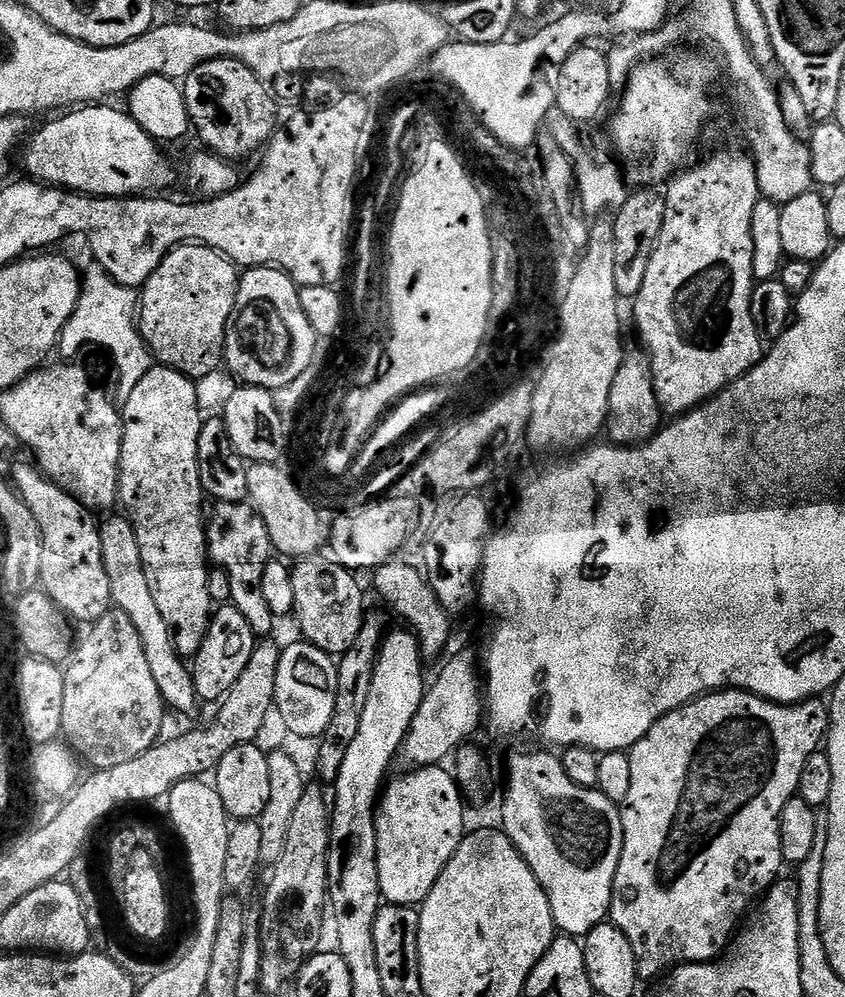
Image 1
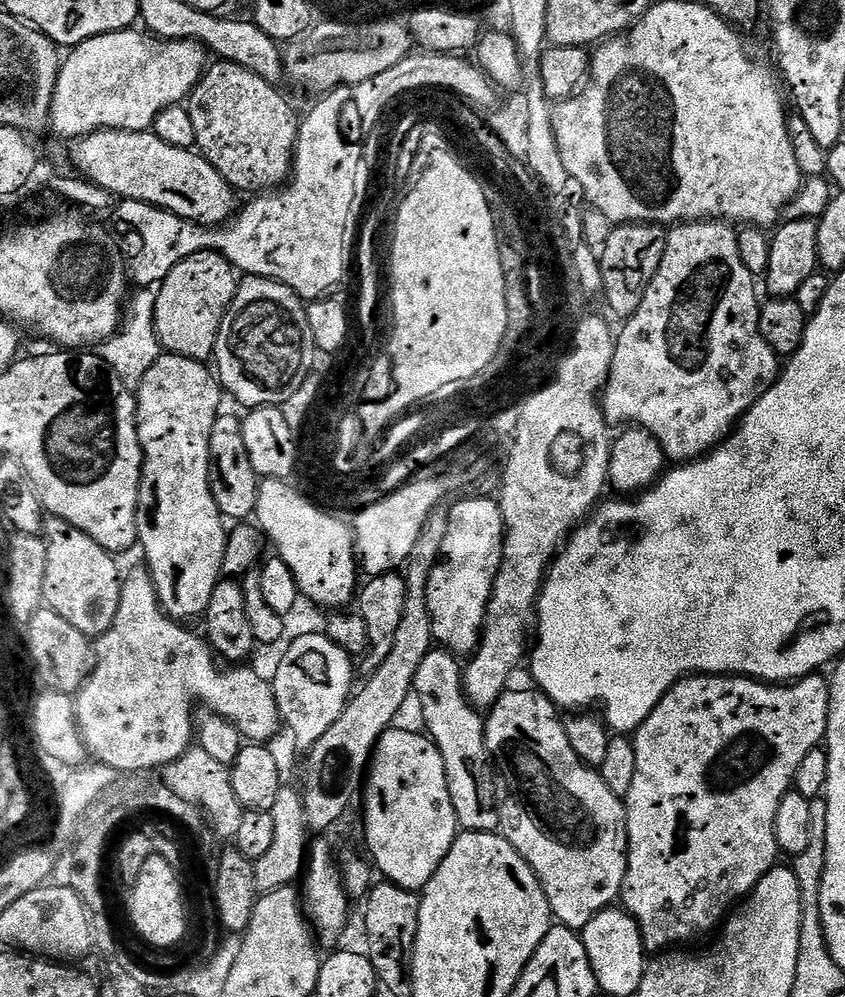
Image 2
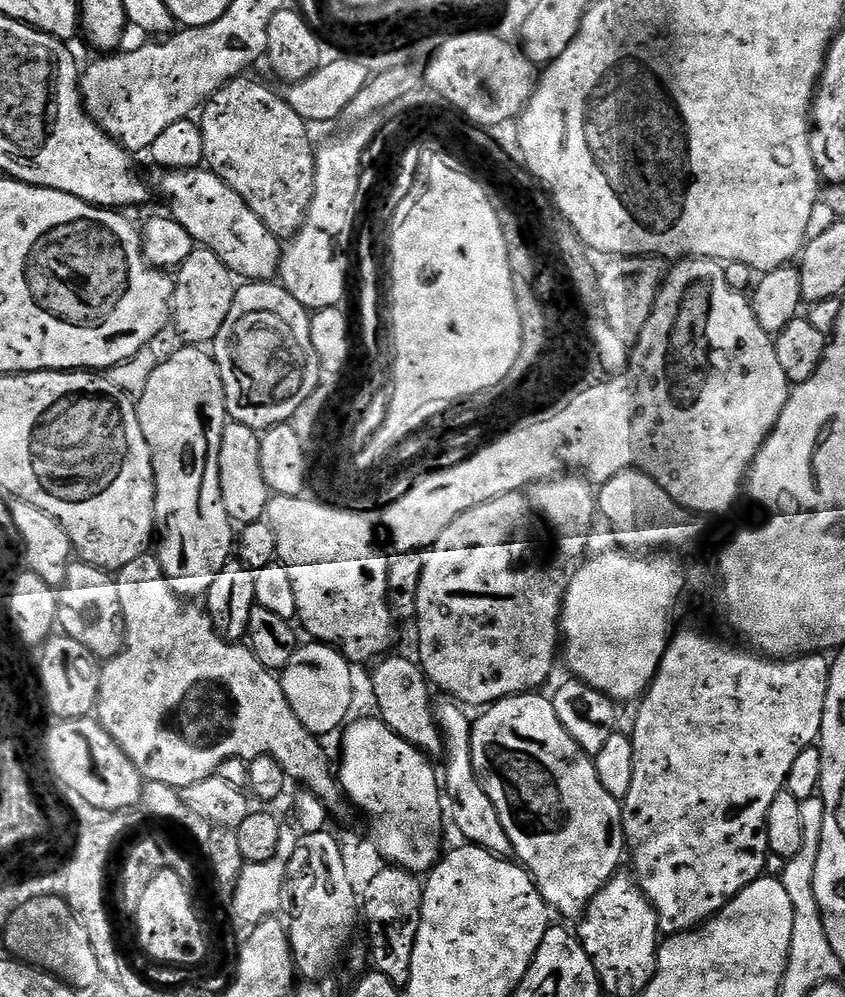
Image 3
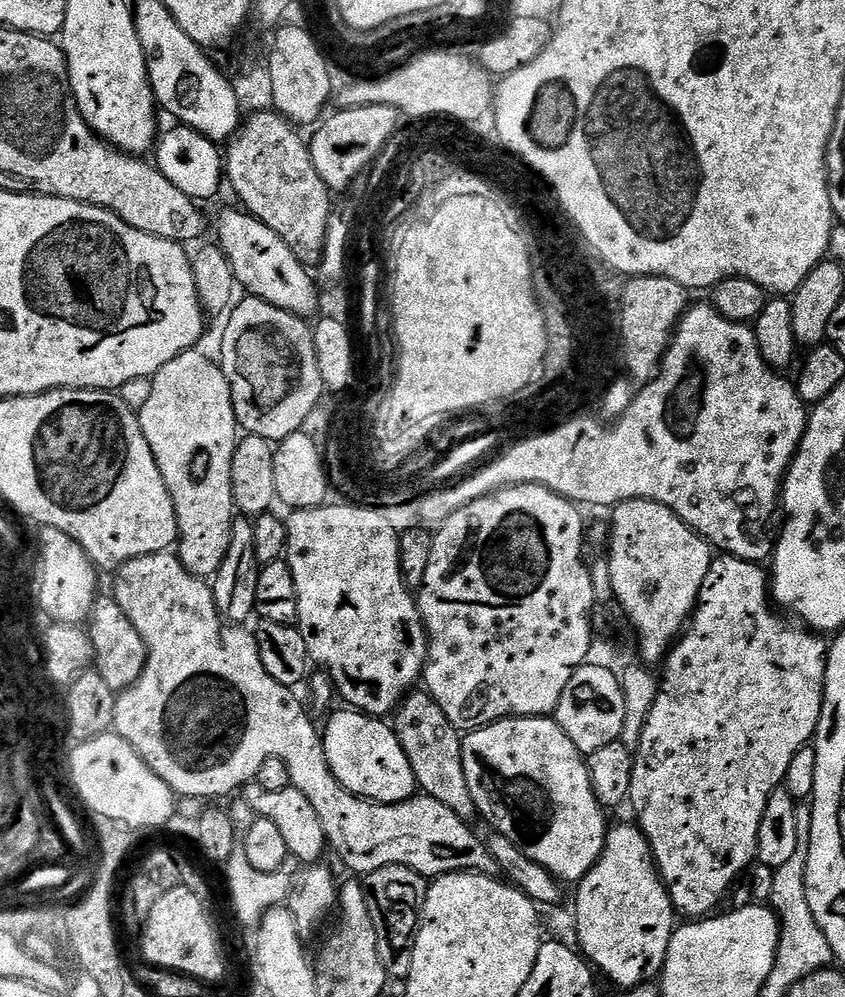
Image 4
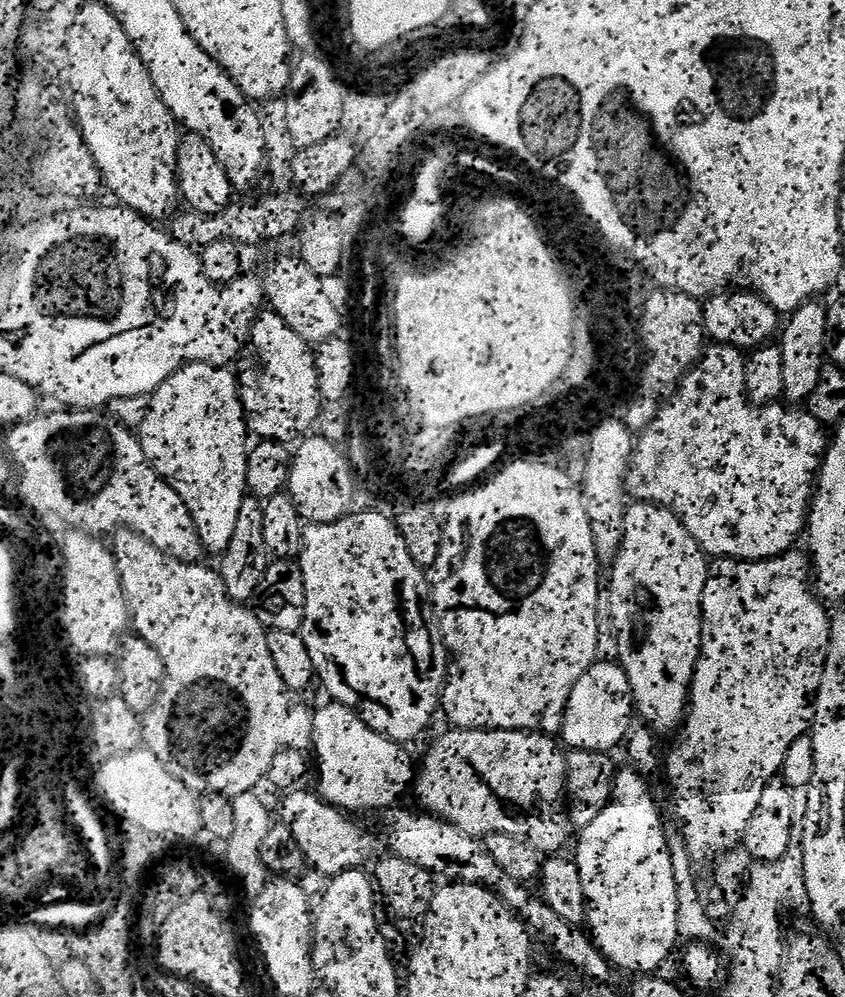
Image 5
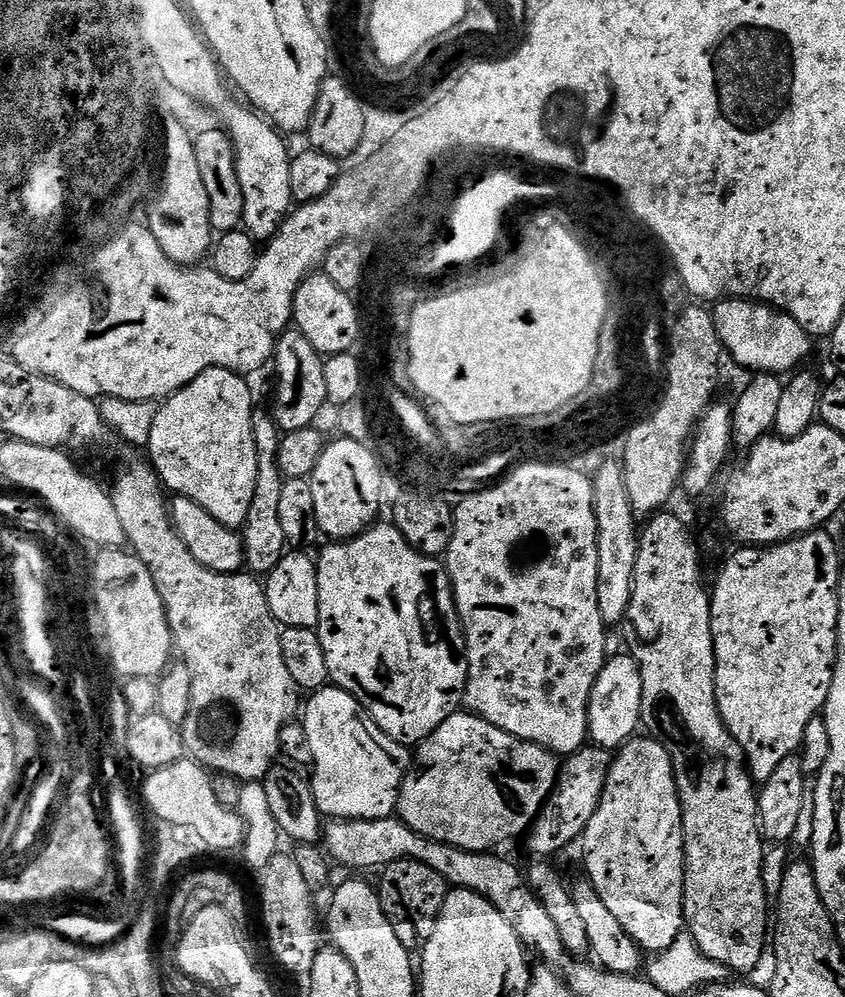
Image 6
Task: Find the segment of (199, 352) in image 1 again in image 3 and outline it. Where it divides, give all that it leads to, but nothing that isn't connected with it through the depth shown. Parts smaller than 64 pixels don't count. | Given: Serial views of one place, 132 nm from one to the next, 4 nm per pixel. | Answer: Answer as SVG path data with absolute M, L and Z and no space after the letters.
M203 246L193 247L190 258L182 262L174 276L176 290L172 295L171 323L180 331L181 341L192 346L208 346L215 340L218 330L222 330L222 322L226 322L226 314L230 314L230 306L234 306L234 298L238 287L236 273L214 254L214 250Z

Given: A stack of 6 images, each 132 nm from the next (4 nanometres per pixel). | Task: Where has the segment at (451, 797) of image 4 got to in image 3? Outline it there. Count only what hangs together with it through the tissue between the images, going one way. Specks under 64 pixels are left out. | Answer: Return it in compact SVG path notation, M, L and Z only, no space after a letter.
M385 655L373 665L370 682L376 704L380 707L380 718L400 737L419 748L424 755L436 760L438 756L445 755L446 741L436 718L434 703L432 704L430 681L415 659L396 655Z

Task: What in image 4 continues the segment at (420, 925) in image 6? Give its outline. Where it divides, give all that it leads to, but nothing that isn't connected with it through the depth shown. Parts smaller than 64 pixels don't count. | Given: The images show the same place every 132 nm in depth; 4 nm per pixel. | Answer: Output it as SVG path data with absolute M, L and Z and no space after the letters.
M386 866L363 877L368 894L368 909L378 934L378 958L393 981L403 981L410 974L410 962L414 962L416 931L420 929L420 915L426 902L429 881L422 874L406 866Z

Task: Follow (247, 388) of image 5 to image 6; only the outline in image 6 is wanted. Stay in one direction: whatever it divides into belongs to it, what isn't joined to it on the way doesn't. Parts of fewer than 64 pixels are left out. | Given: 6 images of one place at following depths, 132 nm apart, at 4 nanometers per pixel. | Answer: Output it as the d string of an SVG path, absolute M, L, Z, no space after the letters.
M289 330L276 342L274 365L276 364L276 397L272 400L270 415L280 427L281 433L297 432L313 427L320 411L328 404L326 394L325 357L321 356L301 332Z

